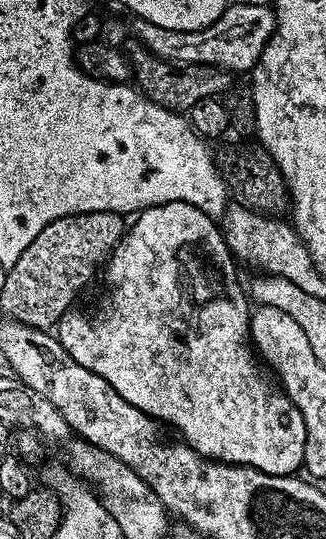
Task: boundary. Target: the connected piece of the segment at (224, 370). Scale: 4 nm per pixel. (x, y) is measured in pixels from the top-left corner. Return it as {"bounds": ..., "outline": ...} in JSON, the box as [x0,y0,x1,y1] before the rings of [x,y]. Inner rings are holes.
{"bounds":[55,202,305,476],"outline":[[[167,202],[160,204],[154,208],[146,208],[136,213],[135,219],[137,220],[128,225],[127,231],[121,238],[121,243],[113,249],[113,255],[107,261],[107,269],[109,273],[106,274],[105,280],[109,283],[109,289],[101,296],[101,301],[97,304],[97,309],[94,310],[93,316],[88,316],[85,312],[77,312],[78,310],[70,310],[66,312],[65,317],[57,323],[55,335],[57,341],[63,346],[63,350],[67,350],[67,354],[71,354],[71,358],[75,358],[75,362],[79,362],[79,366],[87,366],[87,370],[91,370],[95,374],[99,374],[99,378],[103,378],[114,390],[120,394],[127,402],[131,402],[131,406],[135,406],[139,410],[143,410],[149,416],[152,416],[154,421],[165,424],[170,424],[173,428],[178,428],[181,431],[180,439],[189,447],[194,448],[201,456],[205,456],[208,460],[220,460],[223,464],[242,464],[244,468],[254,468],[260,472],[266,472],[272,476],[291,476],[294,475],[305,463],[305,427],[303,426],[303,414],[299,414],[299,410],[291,402],[291,398],[284,392],[276,383],[268,384],[267,381],[261,377],[262,365],[259,363],[258,357],[255,355],[254,349],[251,347],[251,337],[249,335],[249,313],[251,311],[250,301],[247,299],[247,292],[241,289],[241,284],[237,281],[238,265],[235,263],[232,252],[225,241],[224,231],[219,227],[218,221],[214,217],[209,216],[203,210],[199,210],[195,206],[191,206],[187,202]]]}

